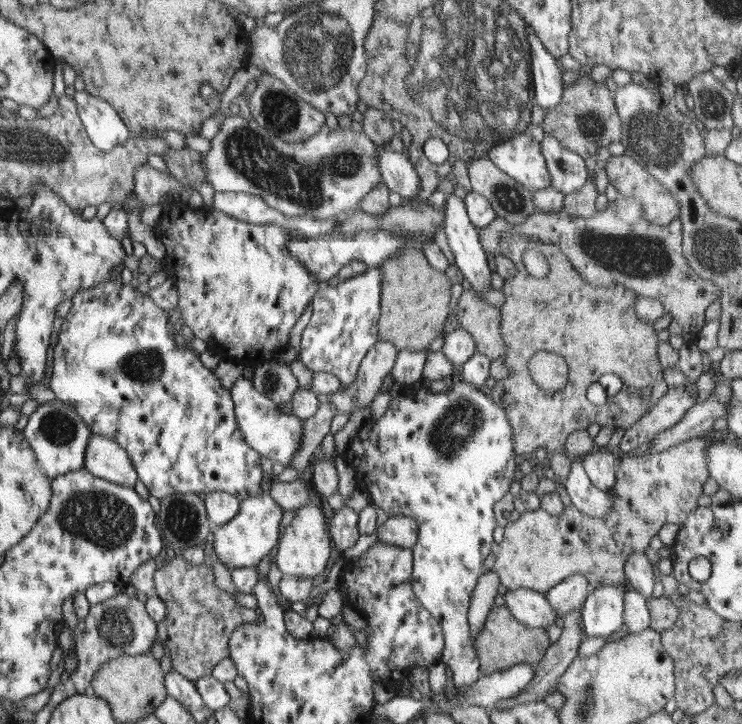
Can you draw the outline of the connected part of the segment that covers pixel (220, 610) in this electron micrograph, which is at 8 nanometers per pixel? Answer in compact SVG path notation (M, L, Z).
M170 552L161 560L155 575L156 596L168 607L166 616L158 623L158 638L169 650L172 668L185 679L195 683L202 677L212 675L213 666L229 656L229 638L234 629L256 619L255 611L243 607L235 600L218 600L218 593L210 590L204 580L212 578L212 567L188 564L181 552Z

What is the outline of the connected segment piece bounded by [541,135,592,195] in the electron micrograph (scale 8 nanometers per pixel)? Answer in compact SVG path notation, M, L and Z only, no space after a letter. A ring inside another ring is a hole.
M545 135L541 153L545 155L552 186L558 192L572 194L592 180L592 174L584 163L585 158L567 149L555 136Z

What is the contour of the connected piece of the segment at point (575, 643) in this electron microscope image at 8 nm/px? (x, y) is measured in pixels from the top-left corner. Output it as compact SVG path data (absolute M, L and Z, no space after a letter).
M581 608L564 616L561 624L564 628L560 638L550 646L546 656L535 664L532 682L524 693L508 701L512 708L544 701L546 696L557 690L560 677L565 674L570 663L577 658L578 648L585 636L581 628Z

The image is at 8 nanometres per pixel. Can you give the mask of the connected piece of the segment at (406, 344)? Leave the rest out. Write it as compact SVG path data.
M402 247L400 255L390 257L380 266L381 318L378 323L380 341L391 342L398 351L426 351L428 344L442 332L450 314L450 280L438 272L425 258L423 250Z

